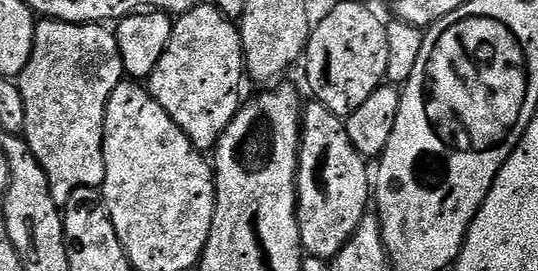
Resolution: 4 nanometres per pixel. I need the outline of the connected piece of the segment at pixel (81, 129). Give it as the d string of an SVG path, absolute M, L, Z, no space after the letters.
M40 19L26 69L18 77L22 101L26 101L26 125L23 138L27 139L34 157L42 165L50 185L50 197L63 208L70 197L83 187L104 186L104 118L110 93L125 78L122 53L115 34L98 23L63 23Z

